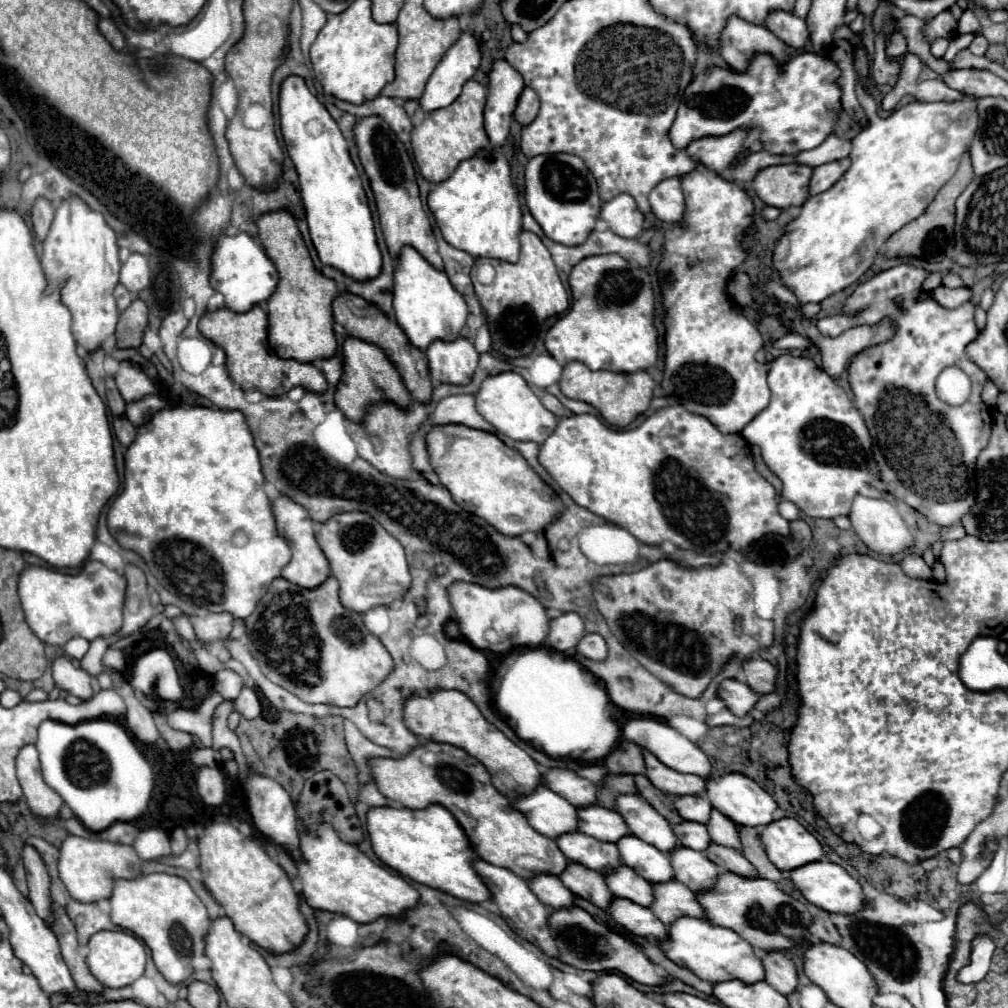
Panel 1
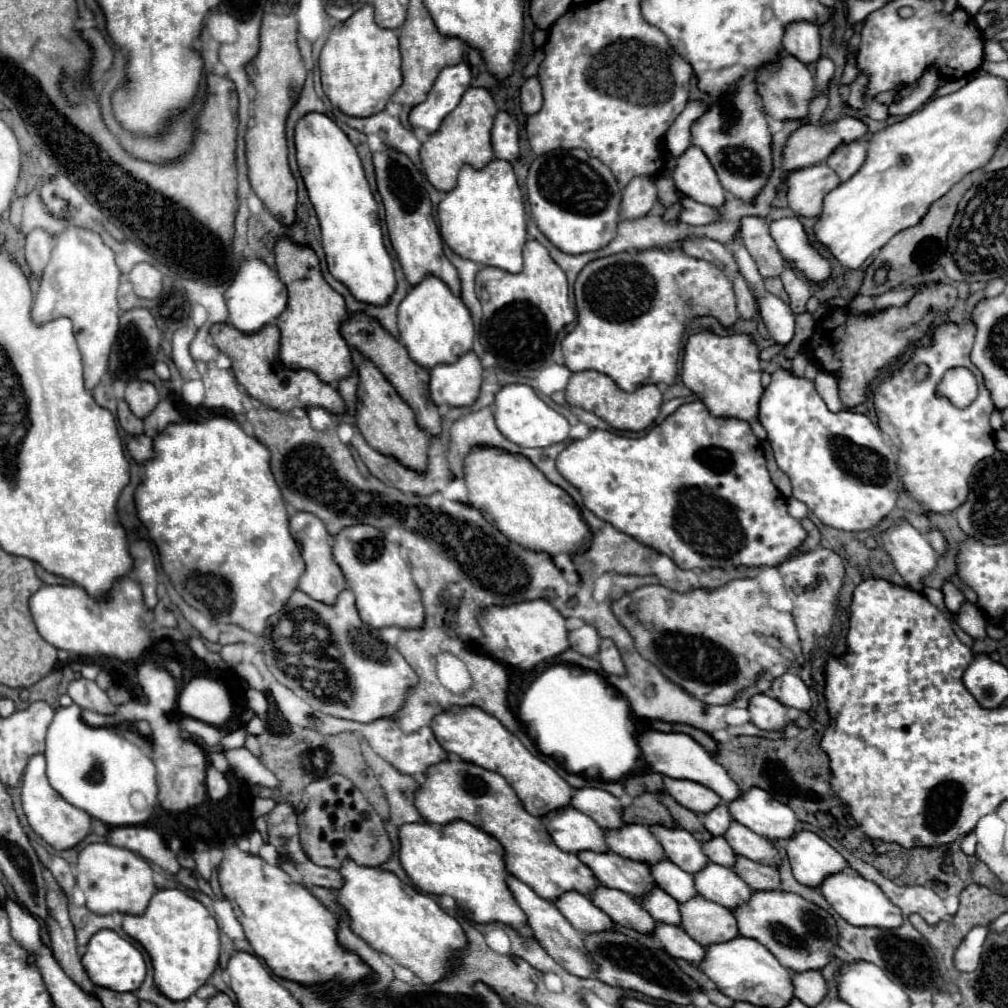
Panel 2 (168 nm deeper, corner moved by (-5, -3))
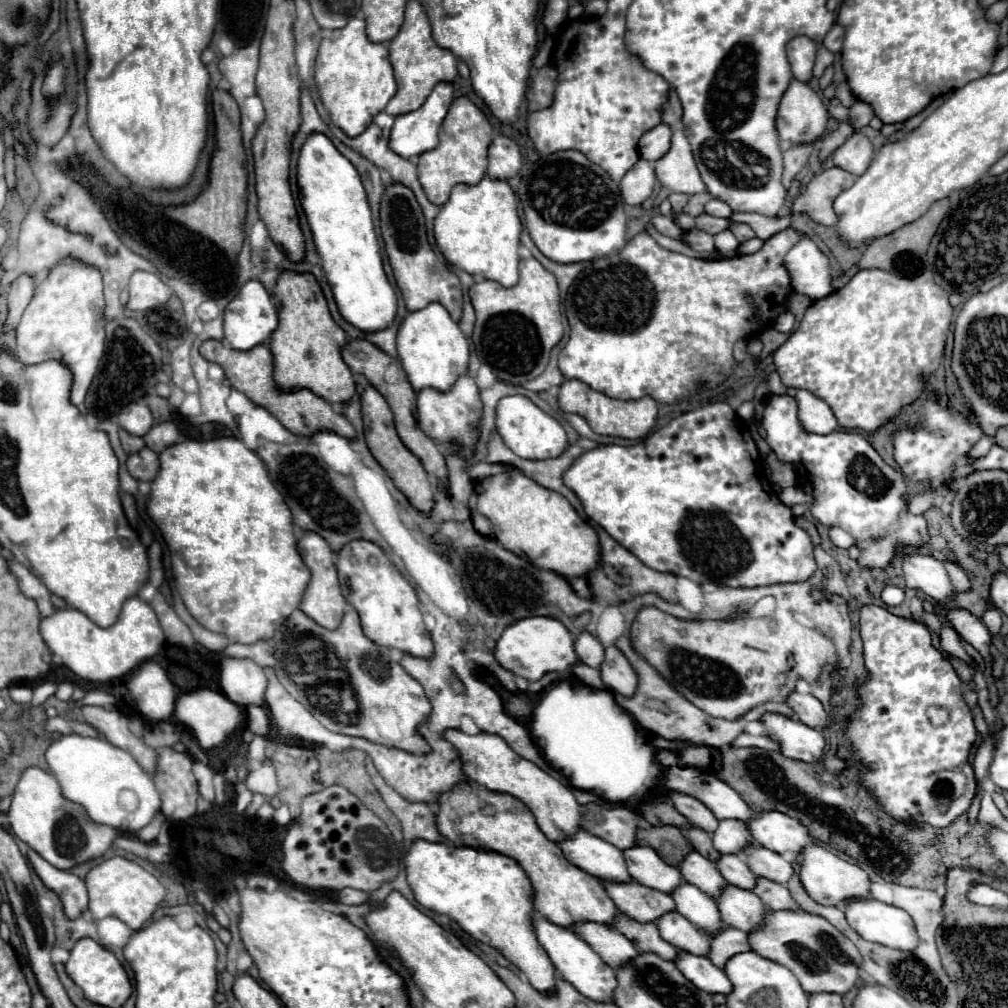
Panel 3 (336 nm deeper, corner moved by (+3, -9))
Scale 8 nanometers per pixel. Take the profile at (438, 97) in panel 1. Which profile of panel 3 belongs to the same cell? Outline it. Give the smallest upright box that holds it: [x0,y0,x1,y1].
[390,83,454,159]

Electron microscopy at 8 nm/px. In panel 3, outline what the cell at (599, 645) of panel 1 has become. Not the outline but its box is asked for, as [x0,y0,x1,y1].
[600,645,638,697]

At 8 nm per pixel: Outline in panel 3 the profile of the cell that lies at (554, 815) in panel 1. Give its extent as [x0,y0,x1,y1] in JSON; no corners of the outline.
[558,831,632,881]

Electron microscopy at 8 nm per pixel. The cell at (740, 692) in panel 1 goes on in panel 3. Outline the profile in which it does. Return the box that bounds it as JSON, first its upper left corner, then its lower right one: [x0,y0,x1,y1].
[760,713,822,763]

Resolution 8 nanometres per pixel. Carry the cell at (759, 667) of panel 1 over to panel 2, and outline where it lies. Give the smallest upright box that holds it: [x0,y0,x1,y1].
[772,673,812,711]

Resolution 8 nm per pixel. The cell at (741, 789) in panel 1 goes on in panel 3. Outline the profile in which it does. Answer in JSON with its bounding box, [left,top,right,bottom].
[746,811,812,855]

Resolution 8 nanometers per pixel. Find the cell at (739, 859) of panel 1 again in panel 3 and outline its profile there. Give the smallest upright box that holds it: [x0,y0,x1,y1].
[754,877,798,909]

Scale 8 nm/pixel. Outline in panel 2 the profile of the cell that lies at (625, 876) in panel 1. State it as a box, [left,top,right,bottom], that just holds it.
[638,887,682,927]

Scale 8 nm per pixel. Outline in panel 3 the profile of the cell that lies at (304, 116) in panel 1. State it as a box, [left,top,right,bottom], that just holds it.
[296,133,396,331]

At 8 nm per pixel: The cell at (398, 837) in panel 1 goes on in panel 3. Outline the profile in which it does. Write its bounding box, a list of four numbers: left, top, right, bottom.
[404,839,556,993]

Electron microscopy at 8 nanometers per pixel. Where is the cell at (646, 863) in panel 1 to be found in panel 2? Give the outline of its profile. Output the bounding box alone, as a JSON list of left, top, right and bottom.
[650,861,698,903]

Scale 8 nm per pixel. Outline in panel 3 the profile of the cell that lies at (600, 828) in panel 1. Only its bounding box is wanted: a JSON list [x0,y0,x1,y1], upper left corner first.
[622,845,684,893]

